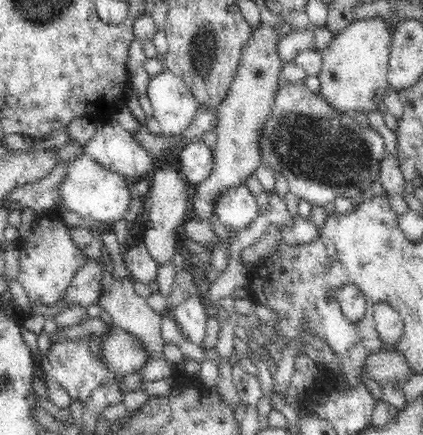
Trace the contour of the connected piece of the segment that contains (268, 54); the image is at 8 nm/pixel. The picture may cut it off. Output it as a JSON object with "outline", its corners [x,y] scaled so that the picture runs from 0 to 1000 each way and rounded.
{"outline":[[[617,53],[610,64],[600,64],[593,94],[574,113],[574,131],[539,216],[515,241],[504,393],[487,416],[454,430],[459,503],[489,513],[513,503],[513,490],[504,485],[504,476],[518,448],[527,448],[551,430],[582,423],[582,411],[589,411],[589,405],[615,382],[612,301],[617,301],[622,274],[631,269],[631,246],[650,223],[650,205],[660,200],[671,149],[667,136],[657,131],[660,101],[650,62]]]}

